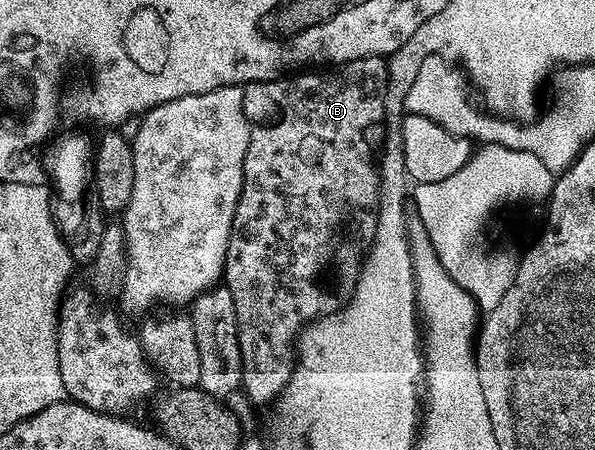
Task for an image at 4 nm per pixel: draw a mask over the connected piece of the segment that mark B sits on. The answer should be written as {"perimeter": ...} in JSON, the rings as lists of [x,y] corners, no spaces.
{"perimeter":[[[383,56],[363,57],[362,59],[348,61],[345,65],[333,68],[331,71],[304,71],[291,79],[251,81],[249,85],[243,86],[243,90],[242,107],[250,127],[250,143],[244,160],[244,182],[234,211],[230,243],[226,247],[226,263],[224,264],[222,284],[225,285],[230,291],[231,297],[234,298],[238,343],[242,351],[242,379],[240,380],[242,393],[245,393],[256,405],[269,404],[268,406],[271,406],[290,383],[290,375],[296,365],[294,342],[297,340],[300,330],[305,325],[310,325],[312,322],[320,320],[321,317],[329,317],[331,313],[339,313],[347,305],[356,289],[356,280],[360,278],[362,262],[372,246],[372,241],[378,234],[377,210],[375,208],[373,210],[351,209],[348,206],[348,200],[355,193],[362,192],[368,185],[369,203],[379,206],[382,201],[380,196],[380,175],[379,172],[374,170],[378,165],[377,154],[381,152],[381,150],[379,151],[380,144],[385,144],[386,141],[388,61]]]}

